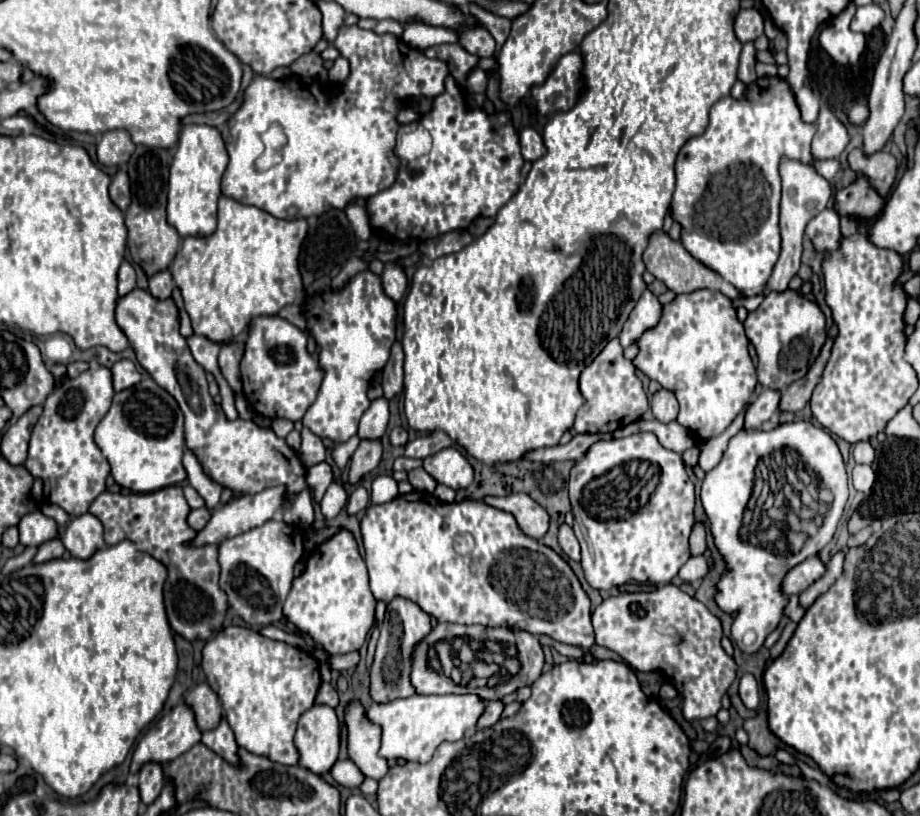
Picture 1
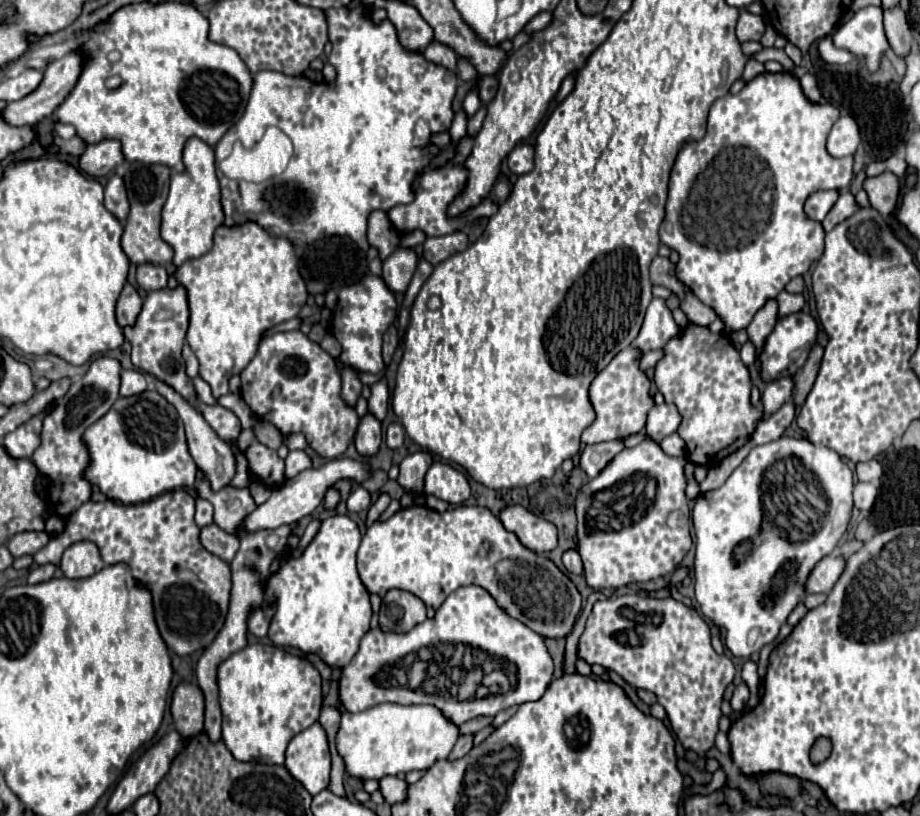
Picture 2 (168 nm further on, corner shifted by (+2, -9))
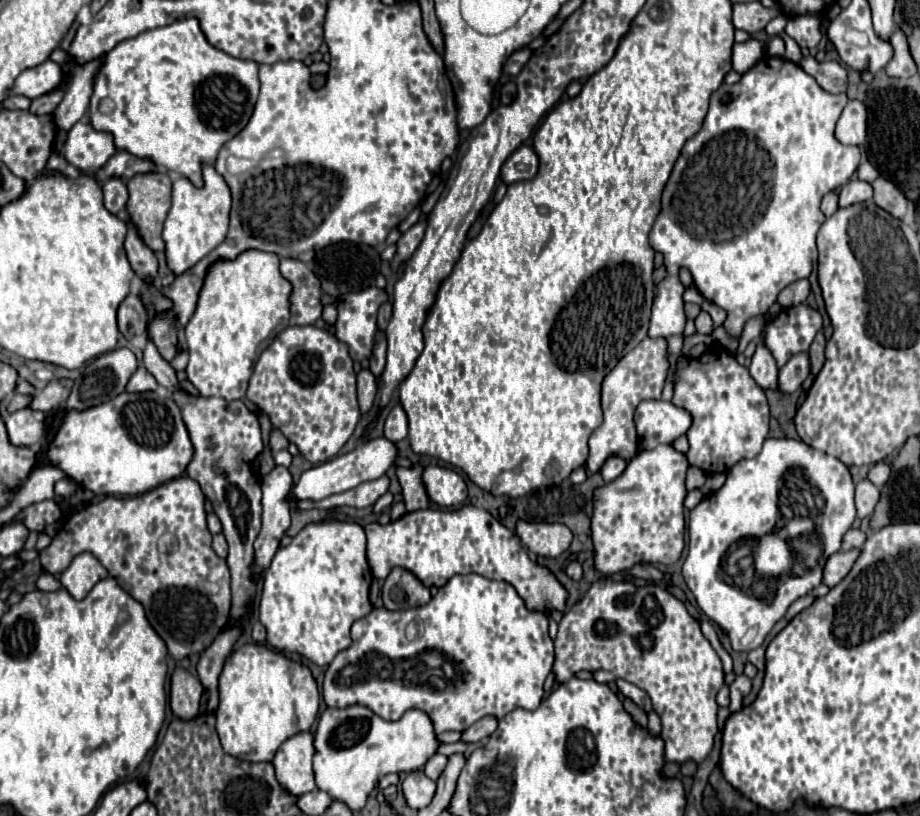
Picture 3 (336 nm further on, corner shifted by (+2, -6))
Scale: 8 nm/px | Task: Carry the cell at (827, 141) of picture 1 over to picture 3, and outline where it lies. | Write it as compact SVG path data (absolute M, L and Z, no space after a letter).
M850 100L836 124L836 138L842 144L860 146L866 140L866 108L862 102Z

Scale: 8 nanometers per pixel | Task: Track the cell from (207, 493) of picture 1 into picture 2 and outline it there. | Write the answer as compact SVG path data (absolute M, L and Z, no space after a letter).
M154 377L154 387L156 387L156 391L158 391L160 395L164 395L164 397L176 407L178 415L182 417L184 427L186 427L186 439L188 439L190 455L194 457L198 469L200 469L200 471L206 475L206 479L210 481L212 489L218 491L218 489L222 489L224 485L228 485L228 483L232 481L232 477L236 475L236 457L234 457L230 445L224 443L224 441L212 431L212 427L208 427L208 423L204 421L204 417L200 415L200 411L198 411L192 403L188 403L178 391L174 391L168 383L164 383L164 381L160 381L160 379Z

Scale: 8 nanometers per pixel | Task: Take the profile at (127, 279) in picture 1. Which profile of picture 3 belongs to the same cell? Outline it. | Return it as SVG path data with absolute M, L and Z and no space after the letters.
M128 294L118 308L118 328L122 336L136 348L146 346L146 324L148 324L148 310L144 308L140 296Z

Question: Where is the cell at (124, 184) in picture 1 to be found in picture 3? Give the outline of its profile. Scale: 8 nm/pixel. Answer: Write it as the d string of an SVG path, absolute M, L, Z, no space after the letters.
M110 178L104 186L104 204L106 208L116 214L116 216L124 216L124 208L128 202L128 190L126 190L126 182L122 178Z

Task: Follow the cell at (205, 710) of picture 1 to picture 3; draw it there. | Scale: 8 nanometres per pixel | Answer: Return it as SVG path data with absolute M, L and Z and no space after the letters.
M176 668L170 684L170 708L180 720L192 720L200 712L200 698L204 688L196 676L184 668Z

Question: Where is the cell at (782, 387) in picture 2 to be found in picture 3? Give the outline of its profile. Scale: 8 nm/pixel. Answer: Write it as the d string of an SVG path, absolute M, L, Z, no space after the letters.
M796 354L792 356L778 372L778 390L784 394L792 394L794 390L800 388L800 384L806 380L810 374L810 364L808 364L808 354Z

